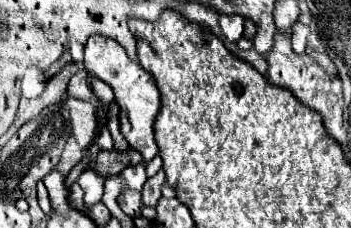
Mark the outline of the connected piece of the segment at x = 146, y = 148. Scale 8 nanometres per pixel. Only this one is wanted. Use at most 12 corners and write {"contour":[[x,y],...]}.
{"contour":[[107,36],[85,44],[85,68],[115,92],[121,132],[145,162],[159,150],[153,76]]}

